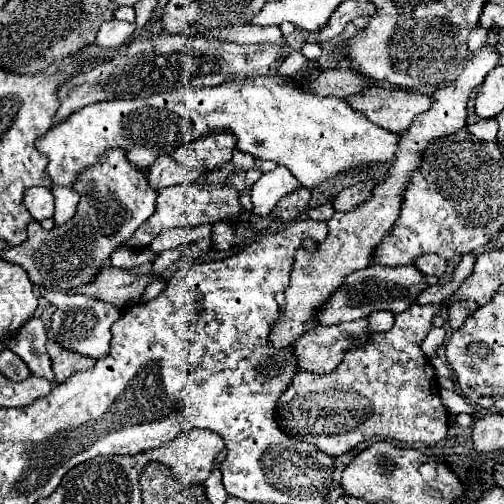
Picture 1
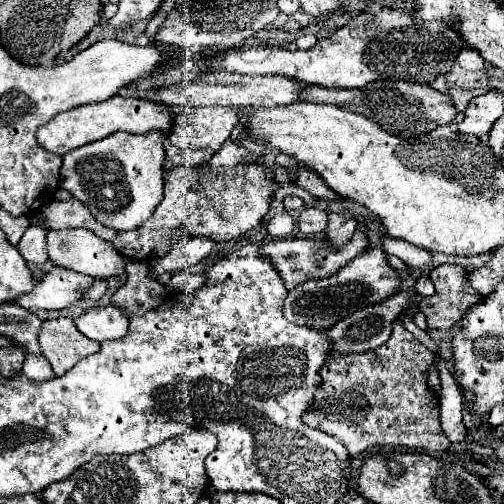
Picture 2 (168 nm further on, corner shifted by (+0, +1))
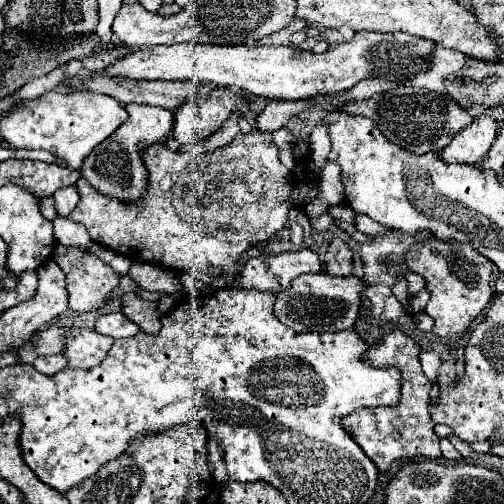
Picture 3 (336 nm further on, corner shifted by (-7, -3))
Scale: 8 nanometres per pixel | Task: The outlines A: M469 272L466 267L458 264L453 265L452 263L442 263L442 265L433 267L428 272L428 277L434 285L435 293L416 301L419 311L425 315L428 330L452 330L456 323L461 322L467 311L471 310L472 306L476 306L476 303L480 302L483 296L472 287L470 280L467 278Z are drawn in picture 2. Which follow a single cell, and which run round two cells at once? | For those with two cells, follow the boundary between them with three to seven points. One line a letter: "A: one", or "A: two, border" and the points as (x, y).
A: one

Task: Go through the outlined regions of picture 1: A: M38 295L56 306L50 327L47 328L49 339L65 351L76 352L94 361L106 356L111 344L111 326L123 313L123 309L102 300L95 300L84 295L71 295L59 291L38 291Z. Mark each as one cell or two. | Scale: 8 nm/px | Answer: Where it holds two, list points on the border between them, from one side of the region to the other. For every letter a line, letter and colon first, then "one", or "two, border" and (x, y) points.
A: one

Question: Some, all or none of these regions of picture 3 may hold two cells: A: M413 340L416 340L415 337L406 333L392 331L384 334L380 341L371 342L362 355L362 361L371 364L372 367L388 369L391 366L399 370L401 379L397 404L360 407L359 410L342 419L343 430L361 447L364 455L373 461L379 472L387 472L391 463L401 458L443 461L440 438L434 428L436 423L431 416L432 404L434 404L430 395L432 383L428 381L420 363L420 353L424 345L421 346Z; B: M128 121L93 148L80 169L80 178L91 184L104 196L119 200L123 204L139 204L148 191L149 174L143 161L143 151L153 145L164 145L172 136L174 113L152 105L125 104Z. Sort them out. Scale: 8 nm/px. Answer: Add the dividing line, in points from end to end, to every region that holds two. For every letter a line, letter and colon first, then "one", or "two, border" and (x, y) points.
A: one
B: one

